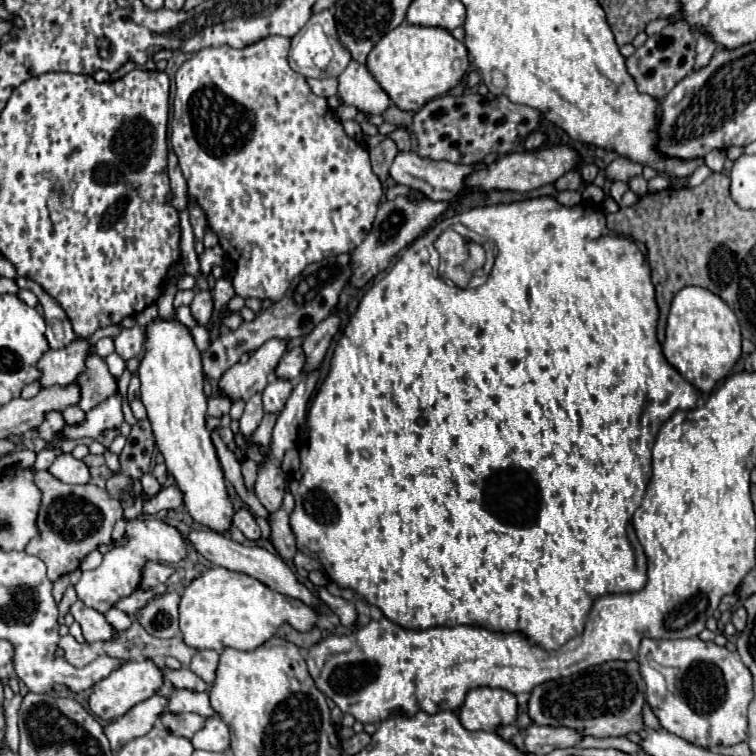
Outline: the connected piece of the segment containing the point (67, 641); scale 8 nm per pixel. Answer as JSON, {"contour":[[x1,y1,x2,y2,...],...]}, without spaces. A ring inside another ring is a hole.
{"contour":[[66,635,60,639,60,647,64,649,64,657,68,663,72,663,74,667,86,667,88,663,92,663,98,655,86,645,78,643,72,635]]}

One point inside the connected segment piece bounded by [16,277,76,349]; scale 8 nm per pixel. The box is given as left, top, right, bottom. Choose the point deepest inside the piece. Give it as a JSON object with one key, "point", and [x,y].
{"point":[59,333]}

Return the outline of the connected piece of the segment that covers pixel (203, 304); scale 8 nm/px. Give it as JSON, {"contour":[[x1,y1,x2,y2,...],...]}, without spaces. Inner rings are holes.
{"contour":[[198,291,194,301,190,303,192,315,200,325,208,325,212,313,214,313,214,303,212,303,212,293,210,291]]}

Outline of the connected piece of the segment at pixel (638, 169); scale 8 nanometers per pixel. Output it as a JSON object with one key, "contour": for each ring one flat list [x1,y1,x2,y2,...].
{"contour":[[616,157,606,169,604,169,606,179,610,181,628,181,636,175,642,175,642,165,626,161,624,157]]}

